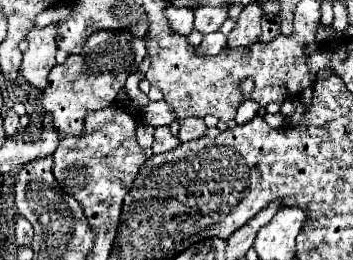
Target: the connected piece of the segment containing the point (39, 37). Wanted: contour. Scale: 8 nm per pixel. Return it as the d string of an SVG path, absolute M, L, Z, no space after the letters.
M49 24L45 28L31 30L27 42L29 46L23 52L21 74L31 86L43 90L47 86L47 74L55 66L55 26Z

